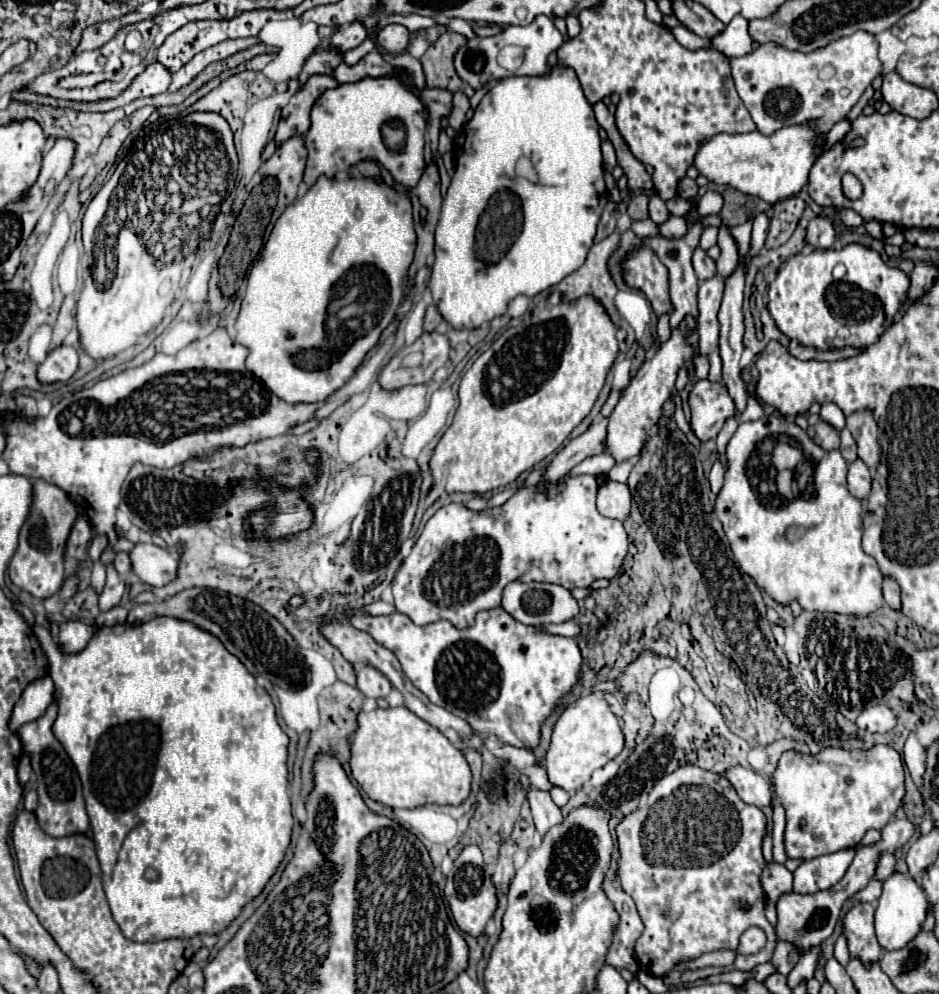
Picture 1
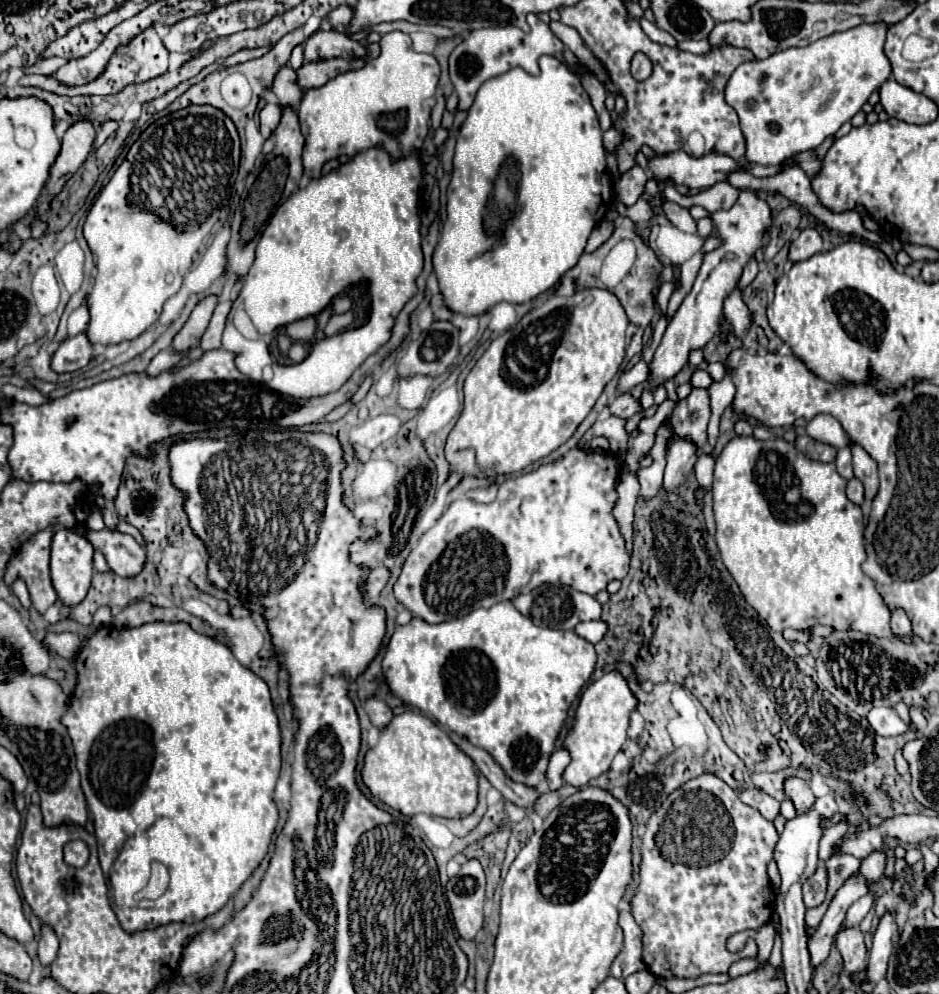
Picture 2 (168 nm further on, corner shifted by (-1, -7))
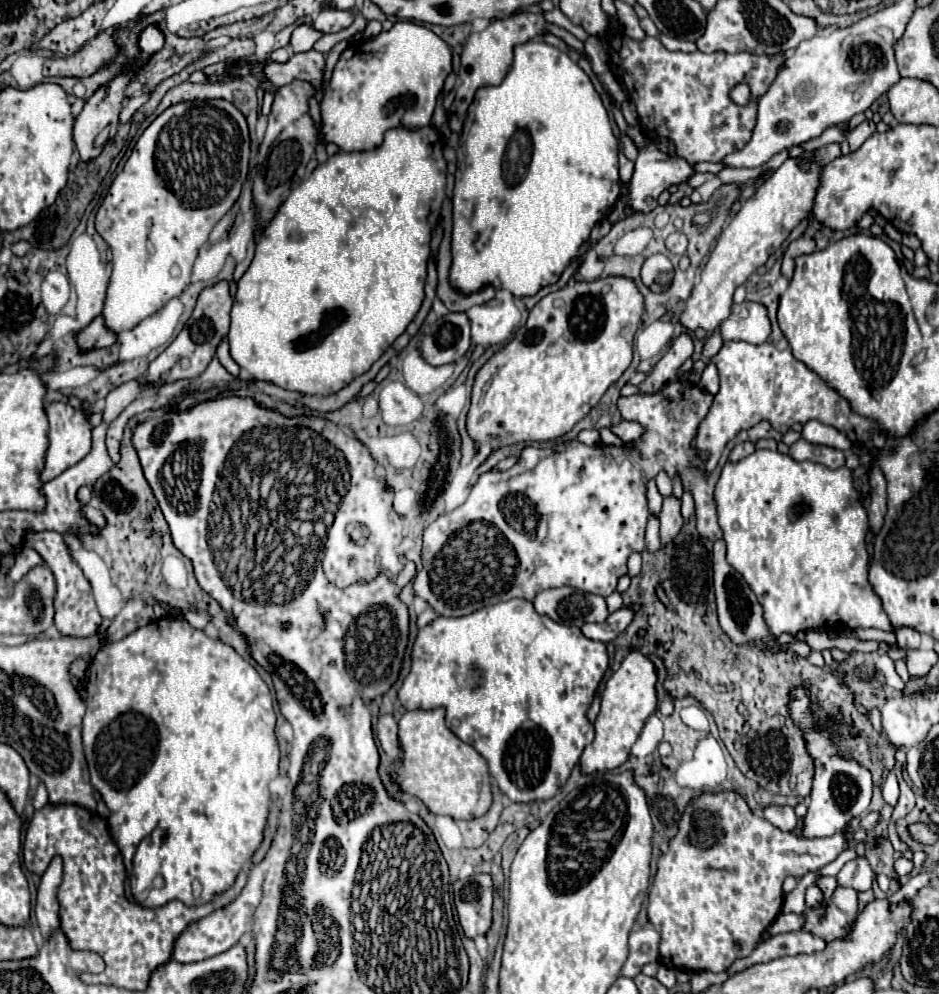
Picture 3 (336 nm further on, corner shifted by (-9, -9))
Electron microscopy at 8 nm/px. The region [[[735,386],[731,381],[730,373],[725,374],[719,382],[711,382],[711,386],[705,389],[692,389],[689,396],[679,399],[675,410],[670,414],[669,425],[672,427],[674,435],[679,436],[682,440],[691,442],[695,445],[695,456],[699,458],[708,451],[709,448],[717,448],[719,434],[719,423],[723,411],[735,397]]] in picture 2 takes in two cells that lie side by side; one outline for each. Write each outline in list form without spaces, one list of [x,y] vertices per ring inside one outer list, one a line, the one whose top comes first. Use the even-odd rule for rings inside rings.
[[[730,373],[725,374],[719,382],[711,382],[711,386],[706,388],[709,394],[709,405],[711,408],[711,417],[708,423],[708,446],[709,448],[717,448],[717,440],[719,434],[719,423],[723,411],[733,398],[735,397],[735,386],[731,381]]]
[[[693,388],[689,396],[679,399],[670,416],[669,425],[672,432],[682,440],[695,445],[696,458],[708,451],[711,408],[707,390]]]

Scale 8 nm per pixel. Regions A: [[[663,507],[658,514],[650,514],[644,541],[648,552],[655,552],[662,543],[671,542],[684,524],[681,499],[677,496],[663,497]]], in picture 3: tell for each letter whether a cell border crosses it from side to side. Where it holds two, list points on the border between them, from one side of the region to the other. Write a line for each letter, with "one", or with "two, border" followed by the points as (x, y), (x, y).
A: two, border (658, 514), (659, 537), (662, 542)

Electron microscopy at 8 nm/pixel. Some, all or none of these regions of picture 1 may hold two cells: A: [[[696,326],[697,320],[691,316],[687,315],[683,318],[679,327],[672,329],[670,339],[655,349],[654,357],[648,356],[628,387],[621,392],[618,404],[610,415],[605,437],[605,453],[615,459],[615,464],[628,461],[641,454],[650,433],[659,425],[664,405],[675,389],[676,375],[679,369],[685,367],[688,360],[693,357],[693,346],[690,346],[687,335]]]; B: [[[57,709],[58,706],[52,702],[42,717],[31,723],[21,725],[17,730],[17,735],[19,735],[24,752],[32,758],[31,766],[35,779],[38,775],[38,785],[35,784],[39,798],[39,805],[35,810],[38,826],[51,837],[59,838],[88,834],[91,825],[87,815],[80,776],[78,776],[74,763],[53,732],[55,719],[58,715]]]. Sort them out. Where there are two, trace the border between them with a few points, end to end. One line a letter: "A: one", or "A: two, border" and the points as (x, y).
A: one
B: one

